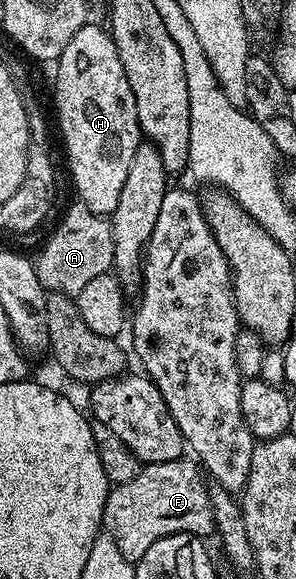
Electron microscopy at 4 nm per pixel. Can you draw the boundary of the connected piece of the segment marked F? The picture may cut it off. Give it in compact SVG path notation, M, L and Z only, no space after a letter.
M193 459L142 464L135 479L110 488L103 529L128 561L134 563L141 561L150 547L164 537L192 533L194 537L208 538L208 533L212 534L215 526L206 474Z

